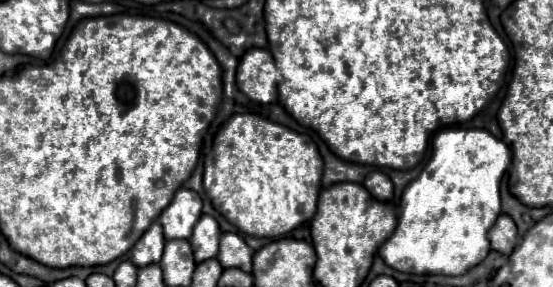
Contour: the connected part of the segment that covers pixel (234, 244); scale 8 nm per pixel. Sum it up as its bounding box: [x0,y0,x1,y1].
[219,233,253,271]

